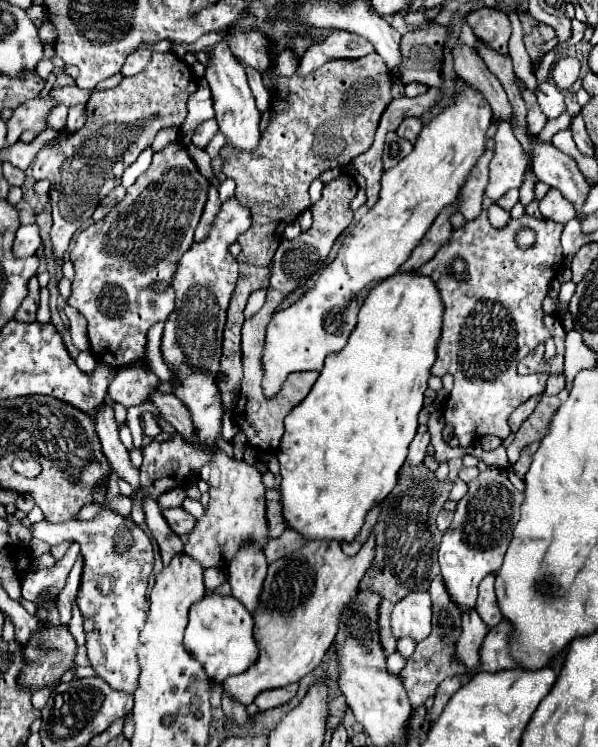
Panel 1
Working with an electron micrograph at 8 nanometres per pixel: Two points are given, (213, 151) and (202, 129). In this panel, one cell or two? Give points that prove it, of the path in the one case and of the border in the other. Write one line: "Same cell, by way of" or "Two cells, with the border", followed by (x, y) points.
Two cells, with the border (205, 149), (209, 142), (220, 130)

